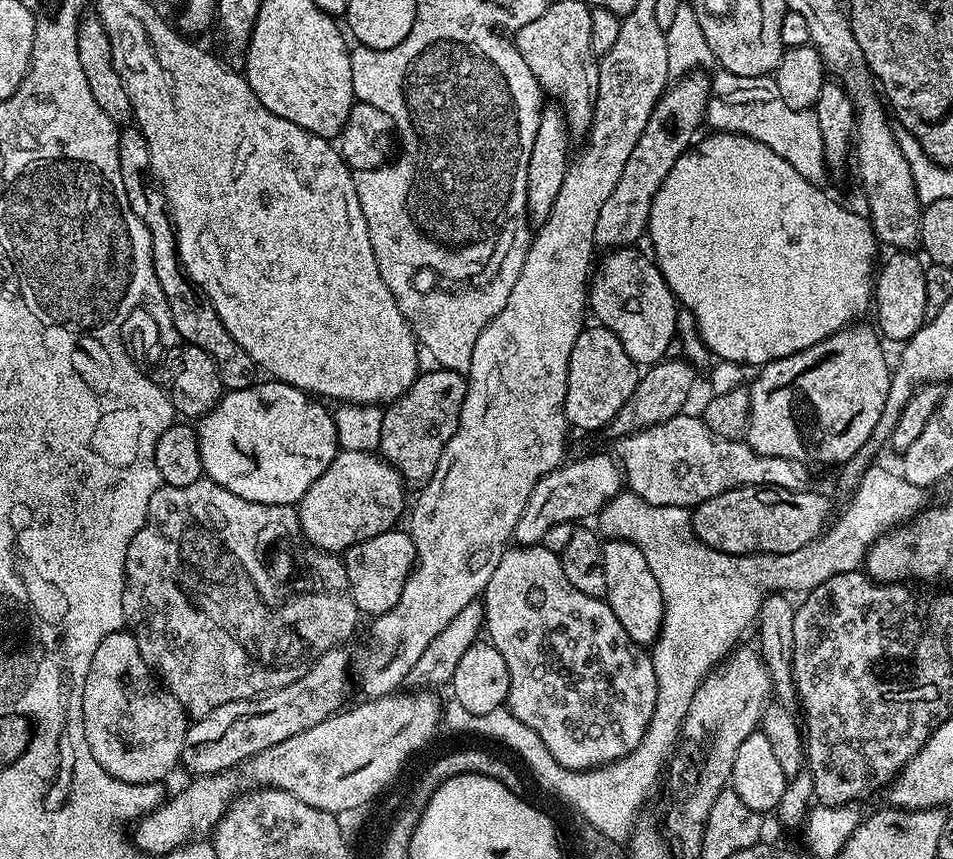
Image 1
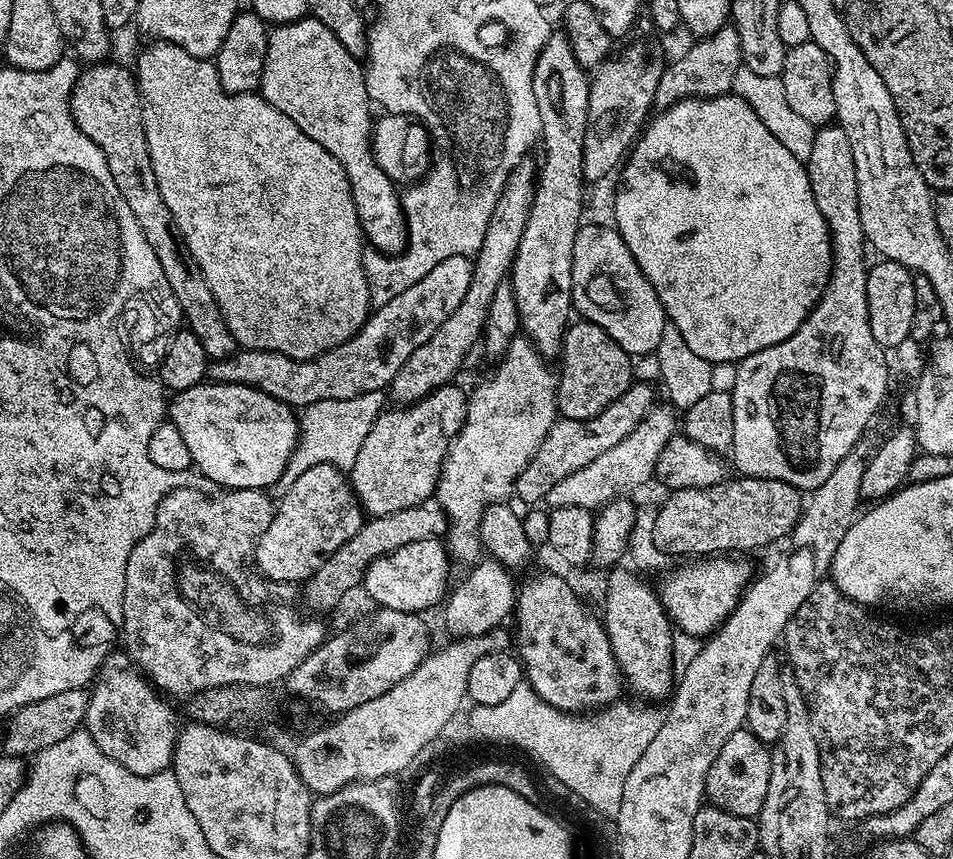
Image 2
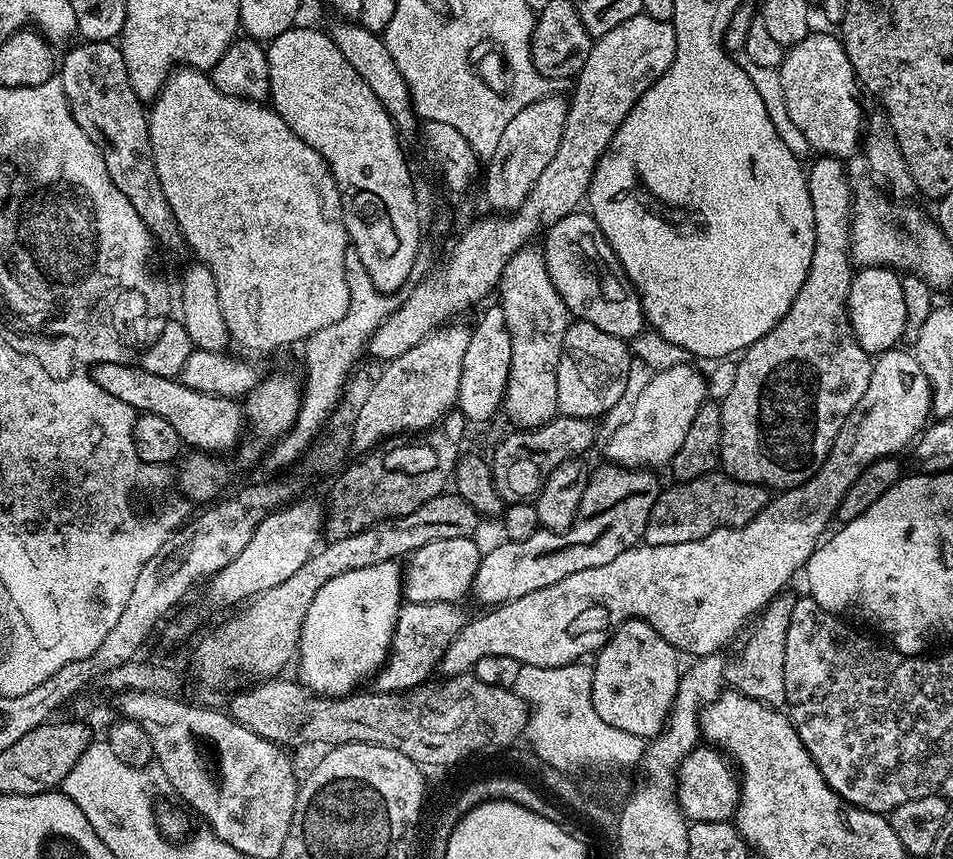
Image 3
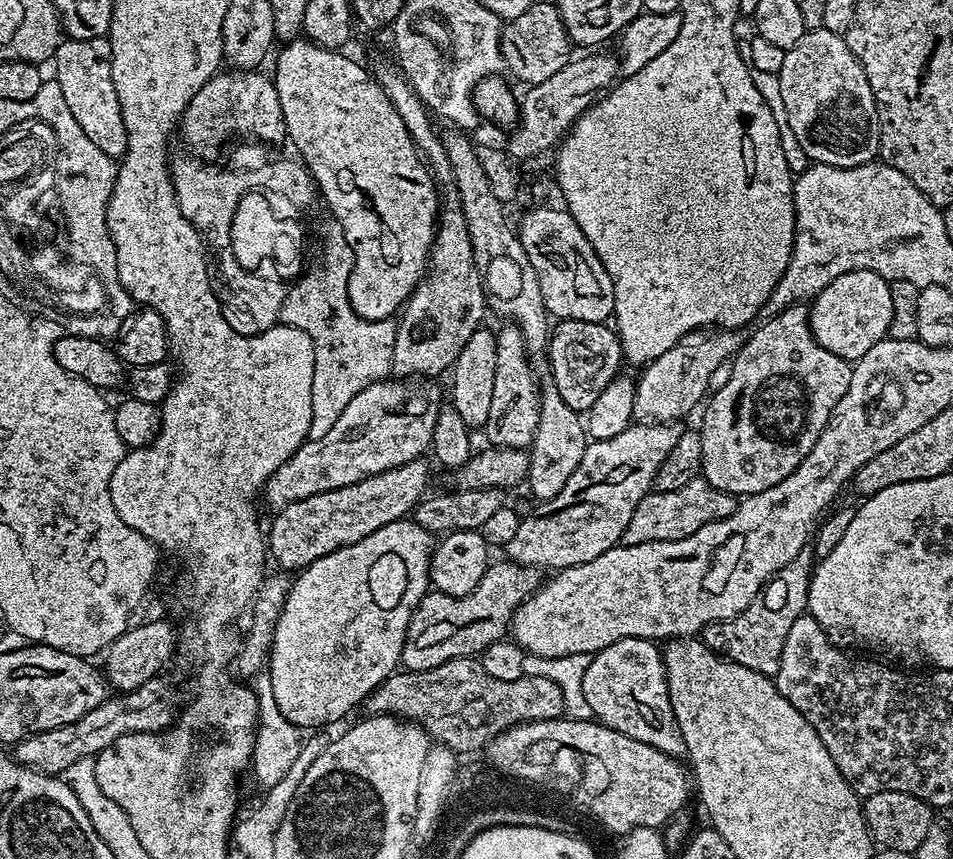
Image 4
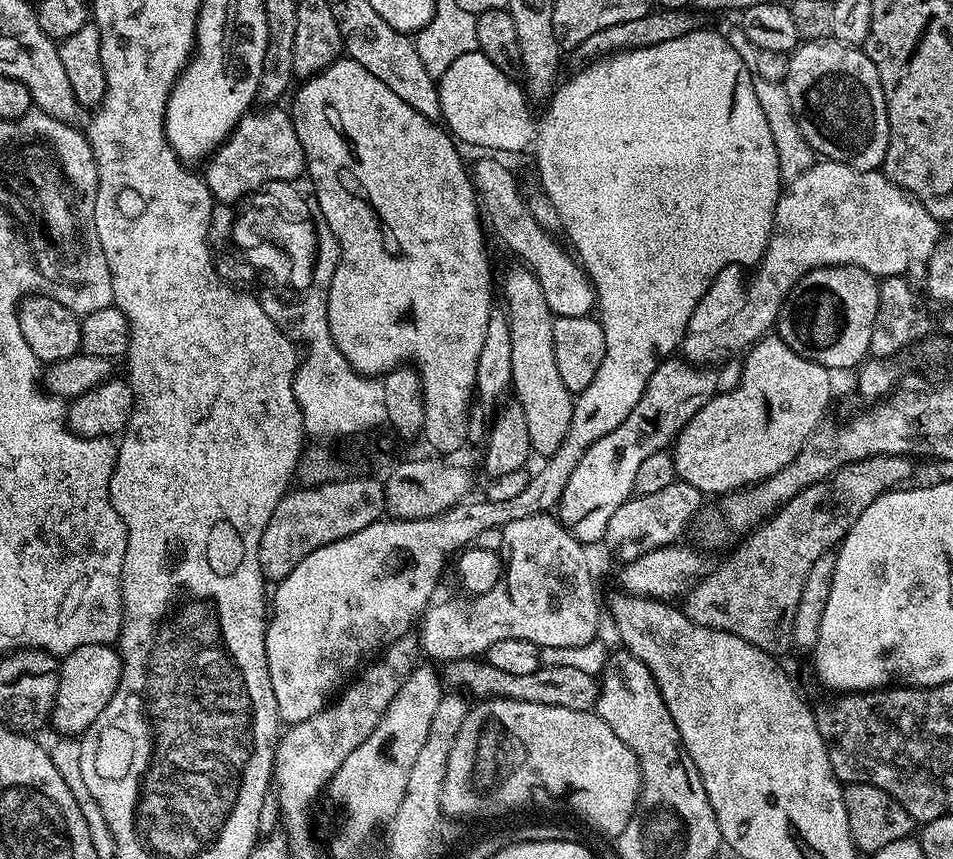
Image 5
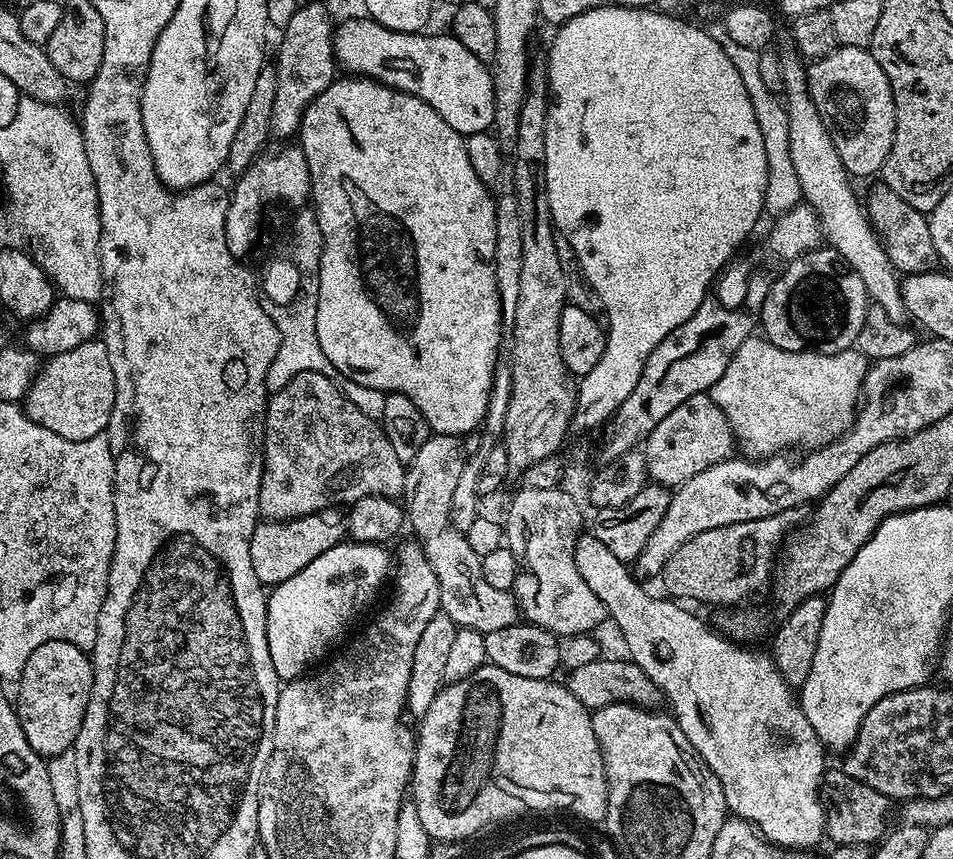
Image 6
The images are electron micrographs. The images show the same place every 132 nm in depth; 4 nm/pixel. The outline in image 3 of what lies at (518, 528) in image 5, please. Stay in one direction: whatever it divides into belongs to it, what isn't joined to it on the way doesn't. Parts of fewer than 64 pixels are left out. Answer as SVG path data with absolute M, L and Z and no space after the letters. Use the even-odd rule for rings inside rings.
M435 600L429 604L405 603L396 619L396 629L392 635L392 649L383 668L374 677L377 692L405 693L419 688L433 671L437 671L444 651L454 642L454 638L464 628L465 617L456 613L457 605L446 600Z

